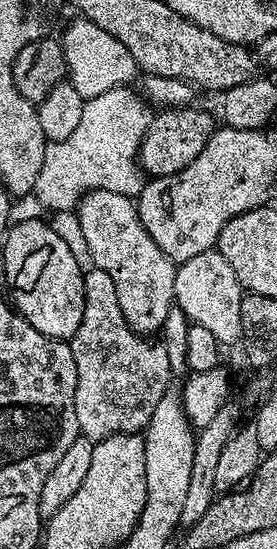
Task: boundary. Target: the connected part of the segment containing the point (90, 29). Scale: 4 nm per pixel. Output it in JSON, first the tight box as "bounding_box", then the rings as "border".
{"bounding_box":[60,16,136,99],"border":[[[75,16],[75,21],[60,34],[62,49],[66,53],[68,80],[80,91],[83,99],[104,95],[109,89],[120,89],[131,84],[136,66],[128,47],[86,17]]]}

